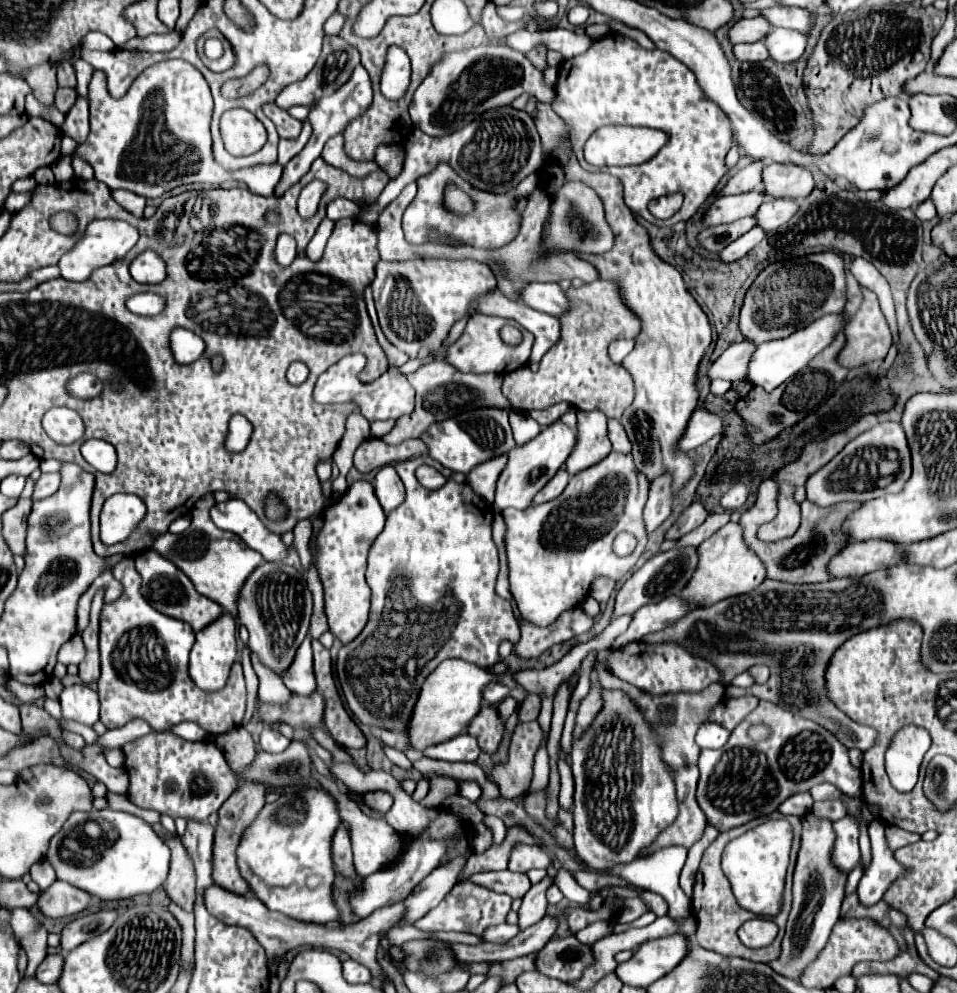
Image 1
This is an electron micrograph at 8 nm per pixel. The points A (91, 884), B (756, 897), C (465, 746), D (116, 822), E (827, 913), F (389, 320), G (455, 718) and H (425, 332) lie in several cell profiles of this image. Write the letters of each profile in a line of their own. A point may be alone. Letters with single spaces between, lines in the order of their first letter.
A D
B
C
E
F H
G

